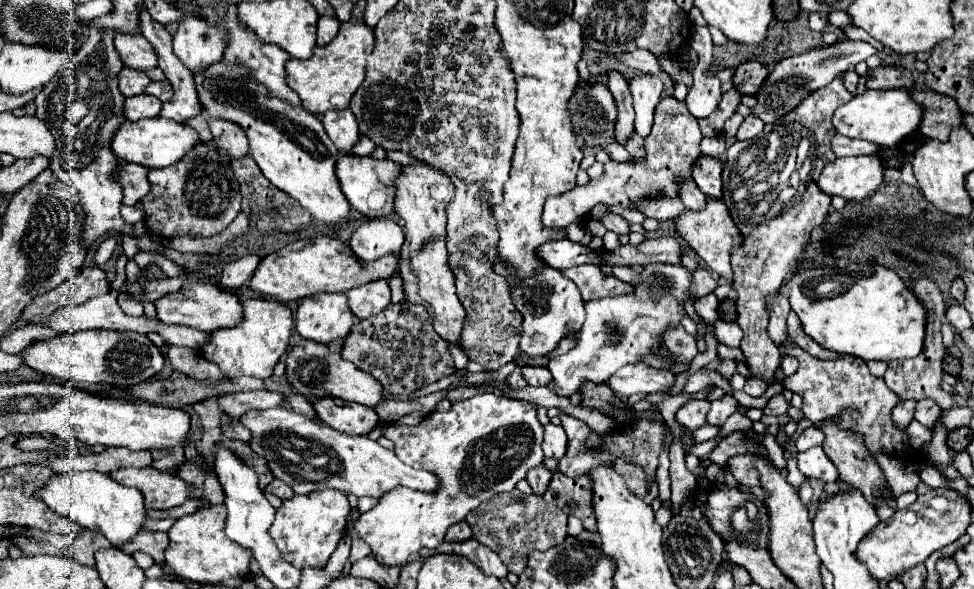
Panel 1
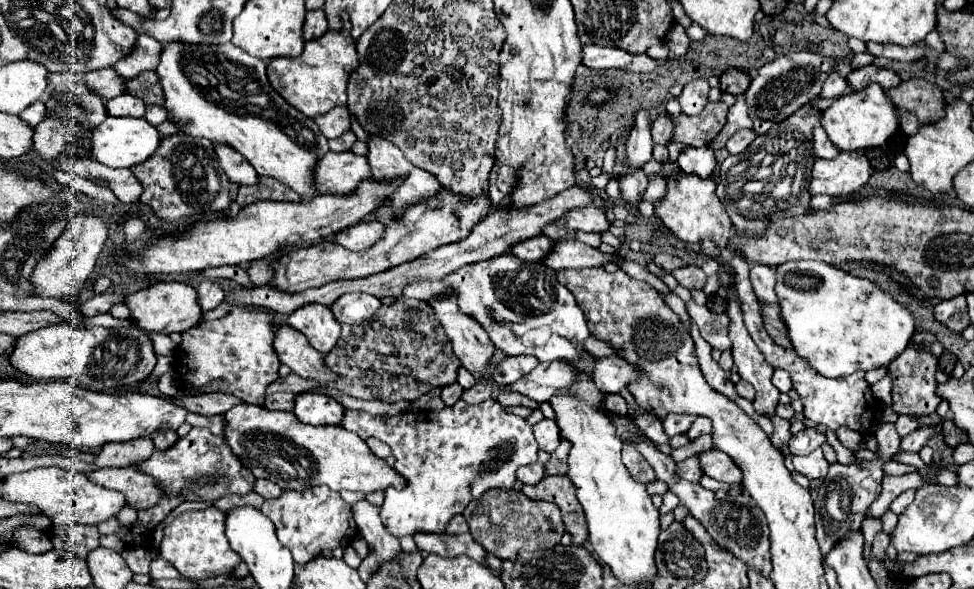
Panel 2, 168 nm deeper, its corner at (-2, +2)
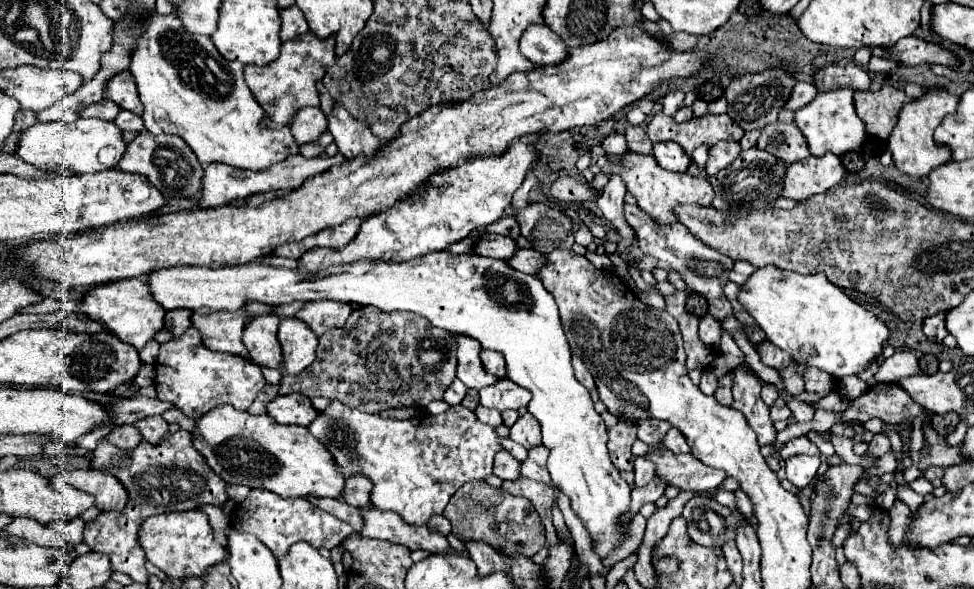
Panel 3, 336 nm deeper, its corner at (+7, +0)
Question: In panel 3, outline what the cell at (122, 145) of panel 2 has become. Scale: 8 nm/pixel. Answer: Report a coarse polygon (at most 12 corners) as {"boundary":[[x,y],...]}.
{"boundary":[[114,122],[30,126],[18,156],[44,170],[102,172],[126,154]]}

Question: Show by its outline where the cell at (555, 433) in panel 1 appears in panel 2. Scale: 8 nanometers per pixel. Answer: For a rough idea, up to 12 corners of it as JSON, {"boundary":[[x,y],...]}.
{"boundary":[[549,418],[533,426],[541,450],[551,454],[559,446],[559,428]]}

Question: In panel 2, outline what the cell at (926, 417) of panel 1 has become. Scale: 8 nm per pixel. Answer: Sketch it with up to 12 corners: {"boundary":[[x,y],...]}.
{"boundary":[[899,416],[895,430],[901,438],[919,426],[917,418]]}

